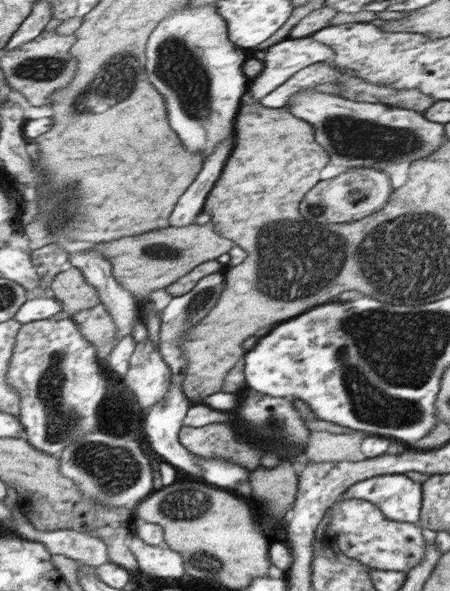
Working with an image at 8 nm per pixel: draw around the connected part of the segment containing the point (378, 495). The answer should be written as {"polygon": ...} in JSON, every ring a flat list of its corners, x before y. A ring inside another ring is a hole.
{"polygon":[[405,474,375,475,355,483,339,499,363,499,379,507,391,521,417,524,422,508,422,483]]}

